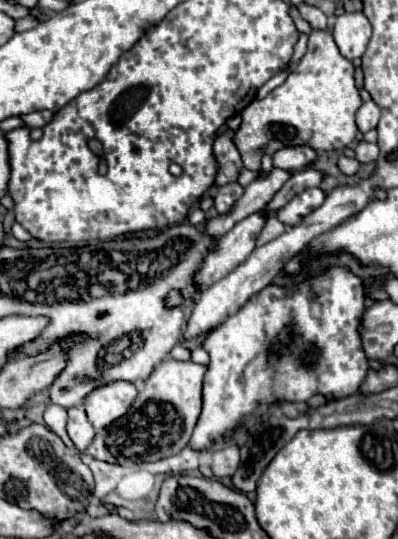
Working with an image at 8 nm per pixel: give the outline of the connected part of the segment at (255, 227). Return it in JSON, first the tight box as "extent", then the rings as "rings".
{"extent":[197,210,267,288],"rings":[[[265,210],[249,214],[237,222],[223,238],[217,240],[211,254],[205,258],[203,268],[197,272],[197,286],[209,288],[213,282],[227,276],[255,250],[255,240],[267,222]]]}

